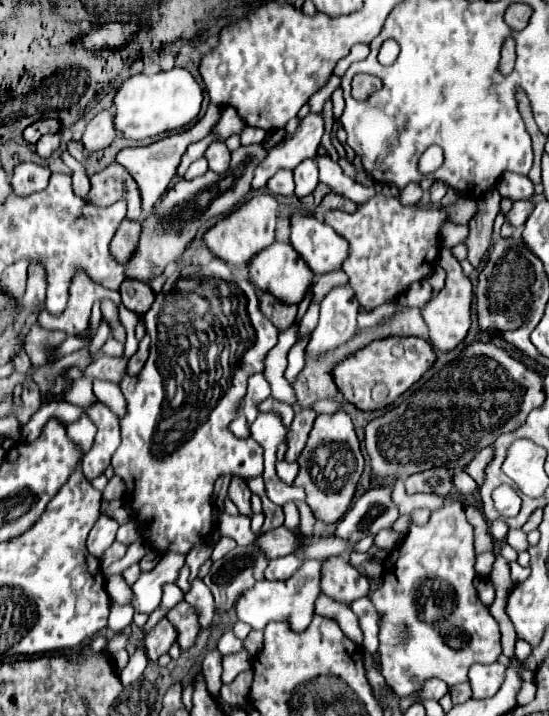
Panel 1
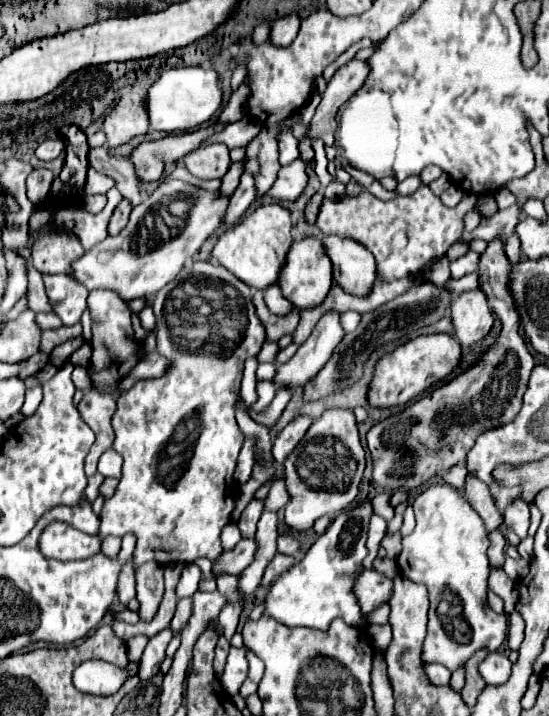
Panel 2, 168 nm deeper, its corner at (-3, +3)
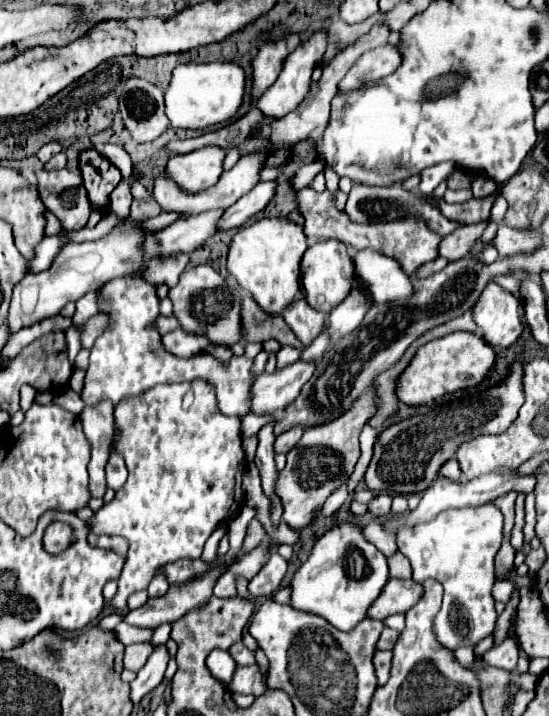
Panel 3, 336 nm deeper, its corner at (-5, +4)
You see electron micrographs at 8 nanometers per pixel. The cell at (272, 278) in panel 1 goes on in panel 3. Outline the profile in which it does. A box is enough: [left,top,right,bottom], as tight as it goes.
[300,239,354,313]

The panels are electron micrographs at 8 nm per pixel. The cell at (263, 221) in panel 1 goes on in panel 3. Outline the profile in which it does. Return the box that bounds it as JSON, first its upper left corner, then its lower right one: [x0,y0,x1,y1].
[226,217,306,313]

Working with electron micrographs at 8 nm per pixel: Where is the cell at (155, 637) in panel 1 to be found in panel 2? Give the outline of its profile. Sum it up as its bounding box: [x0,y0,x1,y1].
[138,628,174,682]

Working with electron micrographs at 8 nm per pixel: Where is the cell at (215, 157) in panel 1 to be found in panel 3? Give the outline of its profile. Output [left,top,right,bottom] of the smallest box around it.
[168,147,226,191]

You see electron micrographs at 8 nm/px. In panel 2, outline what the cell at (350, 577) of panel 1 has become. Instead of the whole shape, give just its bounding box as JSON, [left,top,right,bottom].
[354,568,394,624]

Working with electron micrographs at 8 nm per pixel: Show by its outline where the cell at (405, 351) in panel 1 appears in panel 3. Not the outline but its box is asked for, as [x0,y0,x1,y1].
[396,333,494,405]

